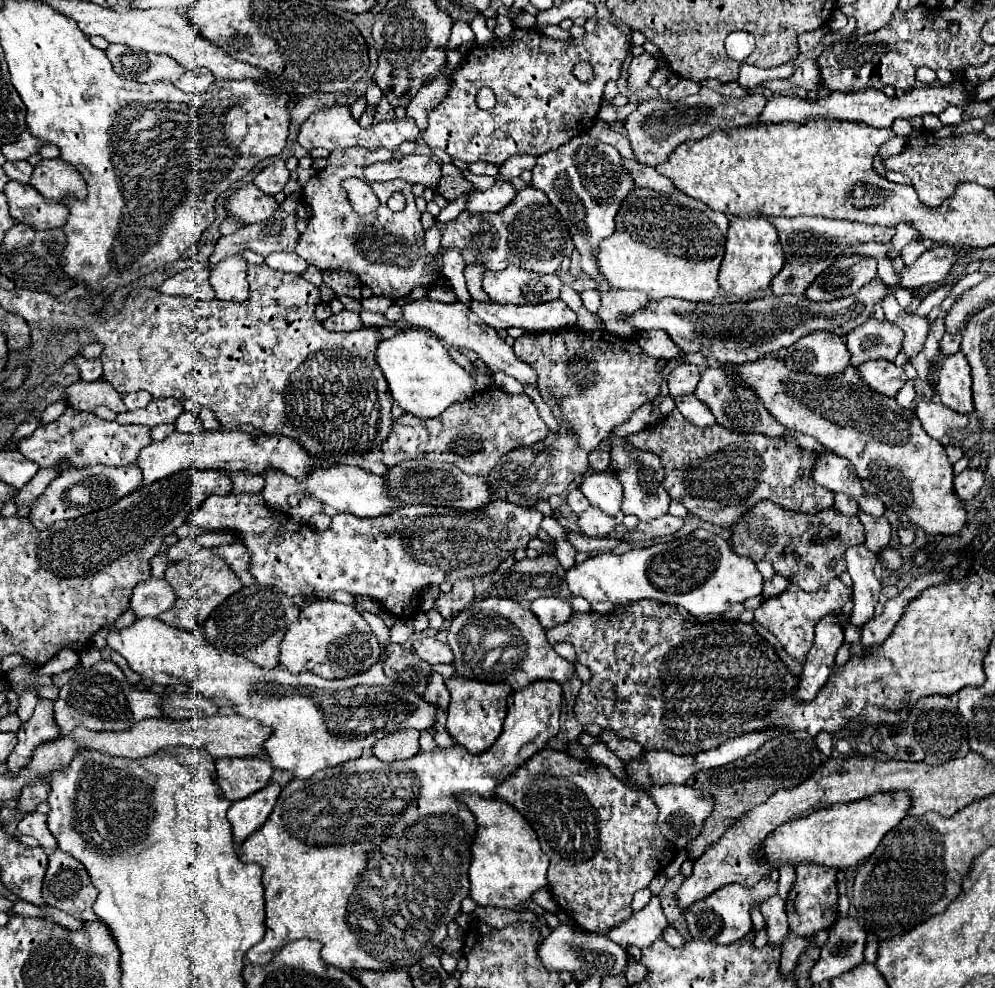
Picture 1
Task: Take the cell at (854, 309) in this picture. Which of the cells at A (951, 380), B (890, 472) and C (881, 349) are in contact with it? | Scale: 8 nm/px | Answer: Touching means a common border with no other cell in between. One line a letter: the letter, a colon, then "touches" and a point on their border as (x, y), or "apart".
A: apart
B: touches (749, 361)
C: touches (855, 327)

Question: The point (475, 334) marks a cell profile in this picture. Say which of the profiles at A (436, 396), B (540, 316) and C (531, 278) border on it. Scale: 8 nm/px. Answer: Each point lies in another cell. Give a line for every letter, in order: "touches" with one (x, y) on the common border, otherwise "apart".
A: touches (429, 332)
B: touches (479, 317)
C: apart

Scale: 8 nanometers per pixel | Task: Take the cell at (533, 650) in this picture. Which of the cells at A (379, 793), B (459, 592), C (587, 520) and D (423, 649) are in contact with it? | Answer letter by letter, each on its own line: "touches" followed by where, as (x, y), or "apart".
A: touches (538, 680)
B: touches (461, 610)
C: apart
D: touches (452, 652)

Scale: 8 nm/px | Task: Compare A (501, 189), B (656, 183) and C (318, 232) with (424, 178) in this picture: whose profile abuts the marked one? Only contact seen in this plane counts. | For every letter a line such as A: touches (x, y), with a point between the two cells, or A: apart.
A: apart
B: apart
C: touches (392, 179)

